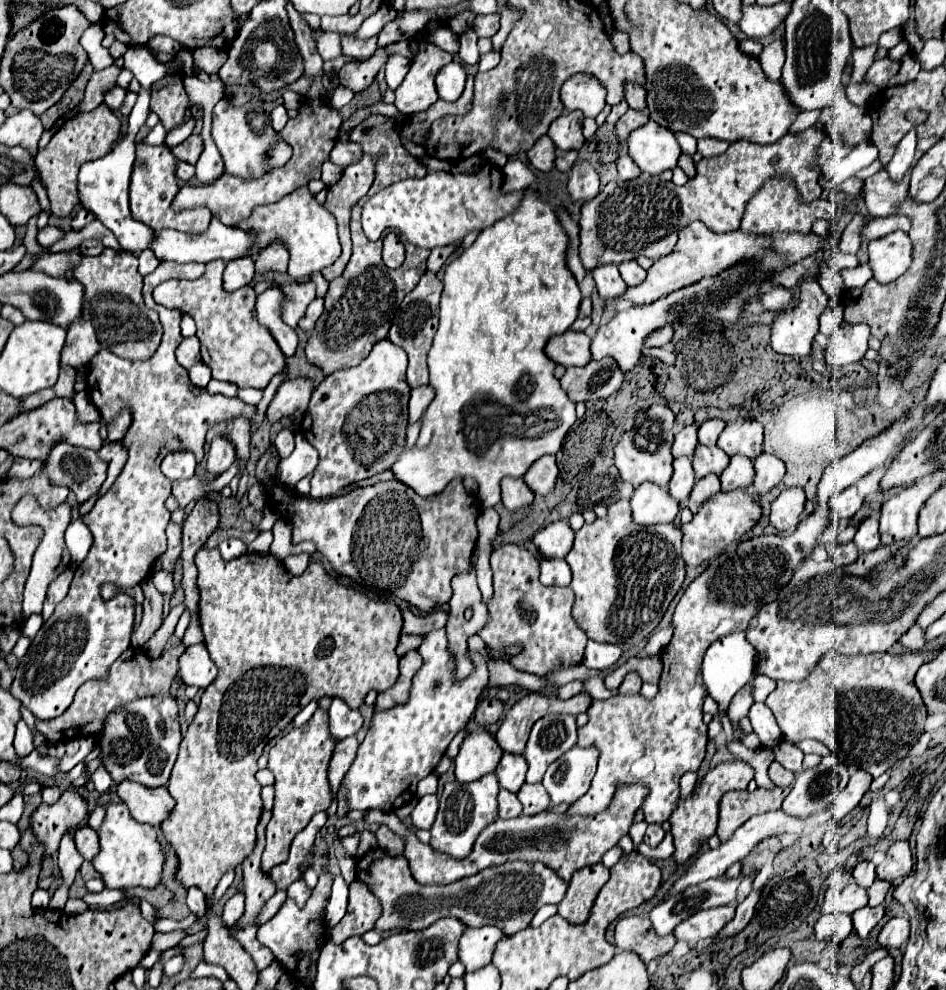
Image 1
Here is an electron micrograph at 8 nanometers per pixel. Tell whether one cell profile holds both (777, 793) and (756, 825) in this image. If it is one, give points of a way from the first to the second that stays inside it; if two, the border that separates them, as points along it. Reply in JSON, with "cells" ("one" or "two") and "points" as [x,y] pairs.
{"cells":"two","points":[[722,843],[729,840],[735,833],[735,830],[745,824],[751,816],[781,809]]}

